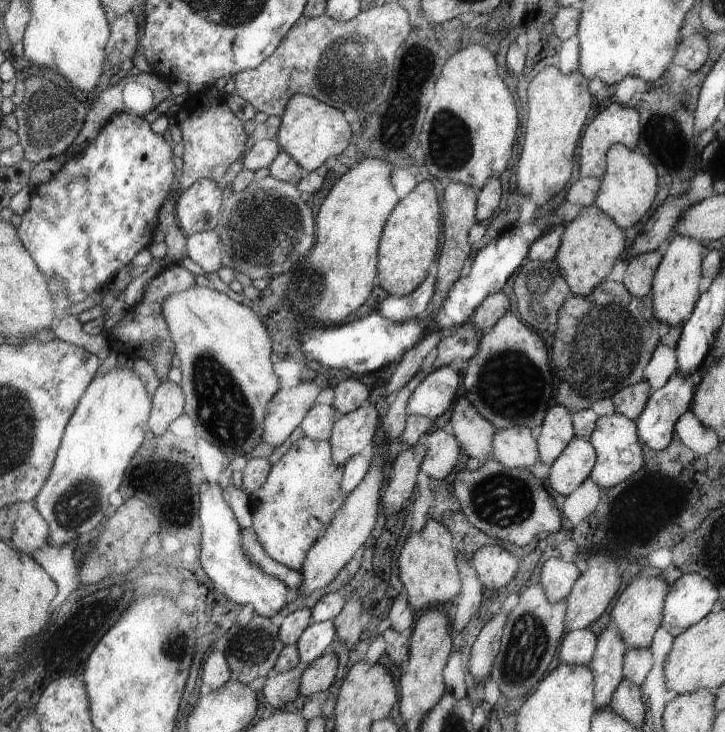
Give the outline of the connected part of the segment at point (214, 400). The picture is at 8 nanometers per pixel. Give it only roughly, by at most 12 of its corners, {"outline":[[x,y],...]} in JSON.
{"outline":[[213,286],[165,302],[199,436],[263,444],[279,390],[261,318]]}

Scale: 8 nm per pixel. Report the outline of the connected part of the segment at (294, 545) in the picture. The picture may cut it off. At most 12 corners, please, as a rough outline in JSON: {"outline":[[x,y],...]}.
{"outline":[[301,438],[251,496],[255,538],[301,572],[365,482],[331,442]]}

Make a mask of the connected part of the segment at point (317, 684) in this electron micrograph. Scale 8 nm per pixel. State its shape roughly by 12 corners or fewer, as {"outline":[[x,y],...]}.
{"outline":[[325,654],[303,674],[303,696],[329,690],[337,680],[337,654]]}

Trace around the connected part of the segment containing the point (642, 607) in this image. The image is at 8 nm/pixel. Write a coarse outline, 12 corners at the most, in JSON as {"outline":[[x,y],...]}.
{"outline":[[637,578],[615,598],[609,626],[627,650],[661,634],[669,594],[661,578]]}

